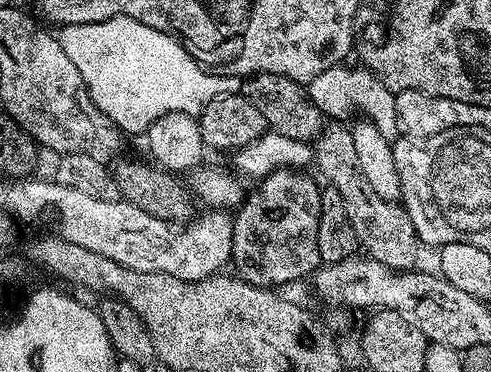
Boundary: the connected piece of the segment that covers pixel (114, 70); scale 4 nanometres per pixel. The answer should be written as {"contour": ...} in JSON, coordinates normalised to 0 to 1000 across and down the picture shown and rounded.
{"contour":[[[261,43],[222,48],[214,59],[149,65],[143,67],[141,86],[141,137],[149,177],[165,188],[165,210],[173,220],[185,272],[224,315],[253,360],[297,358],[299,341],[320,328],[320,317],[346,301],[375,301],[403,315],[413,290],[426,285],[426,274],[434,274],[444,258],[468,258],[489,245],[489,207],[440,199],[415,183],[373,132],[373,121],[354,94],[312,81],[312,70],[295,70]]]}

